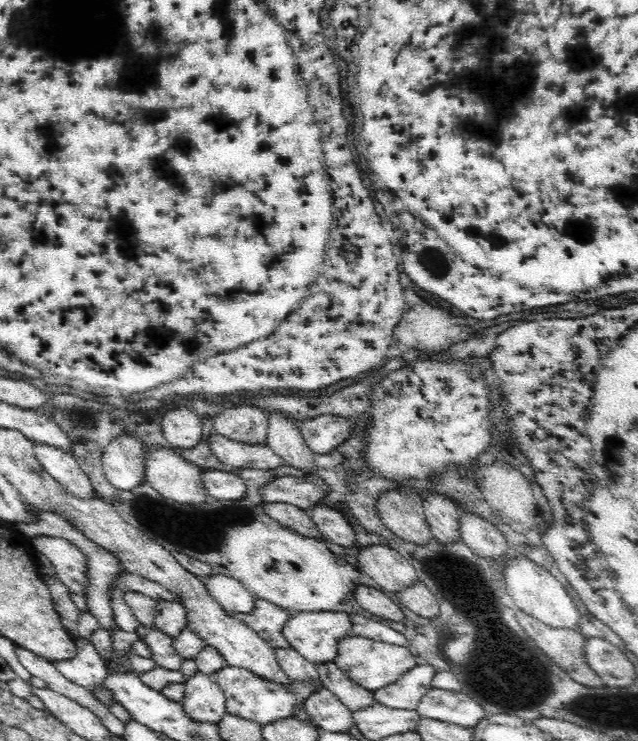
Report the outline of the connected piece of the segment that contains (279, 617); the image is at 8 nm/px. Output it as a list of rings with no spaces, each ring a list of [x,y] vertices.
[[[255,599],[252,613],[233,613],[236,618],[241,618],[262,640],[272,648],[288,648],[290,643],[282,634],[286,621],[290,618],[288,611],[273,602],[264,599]]]

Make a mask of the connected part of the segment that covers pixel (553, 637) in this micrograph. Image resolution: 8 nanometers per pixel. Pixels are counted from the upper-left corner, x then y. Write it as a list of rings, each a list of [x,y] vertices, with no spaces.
[[[515,607],[518,622],[538,648],[548,654],[554,662],[566,670],[566,675],[578,684],[600,688],[605,682],[587,665],[585,656],[585,636],[581,631],[550,628],[536,621]]]

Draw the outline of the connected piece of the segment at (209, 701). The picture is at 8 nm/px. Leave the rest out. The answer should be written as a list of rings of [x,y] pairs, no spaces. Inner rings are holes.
[[[197,671],[186,680],[181,703],[188,718],[196,722],[218,722],[227,713],[225,700],[215,677]]]

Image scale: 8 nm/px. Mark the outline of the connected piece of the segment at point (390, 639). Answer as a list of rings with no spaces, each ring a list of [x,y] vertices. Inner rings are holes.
[[[353,614],[349,616],[353,622],[350,635],[358,635],[369,638],[370,640],[382,641],[385,643],[400,645],[410,649],[410,641],[404,635],[394,628],[371,620],[362,615]]]

